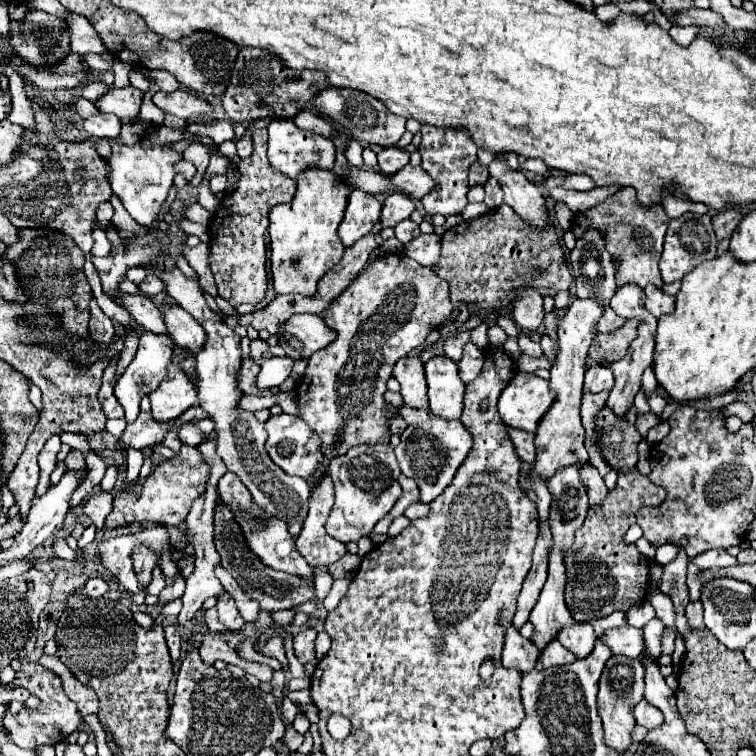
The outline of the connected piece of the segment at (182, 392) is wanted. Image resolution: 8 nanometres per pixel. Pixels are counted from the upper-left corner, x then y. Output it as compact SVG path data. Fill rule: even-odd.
M171 362L169 376L157 390L149 392L149 400L153 418L157 422L169 422L197 404L197 388L189 378L185 378L185 374L181 374L177 362Z

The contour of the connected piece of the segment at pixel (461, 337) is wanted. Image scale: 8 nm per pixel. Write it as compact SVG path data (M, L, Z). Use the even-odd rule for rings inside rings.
M469 330L467 332L457 332L455 336L449 336L445 342L443 342L443 352L451 358L451 360L455 360L455 362L459 362L461 360L461 356L463 356L463 346L469 342Z

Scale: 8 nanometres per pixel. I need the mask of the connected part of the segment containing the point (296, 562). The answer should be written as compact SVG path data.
M225 472L219 478L217 484L217 492L221 496L221 500L233 510L237 524L243 530L243 536L249 544L249 548L271 568L275 570L283 570L283 572L291 572L297 576L305 576L305 580L309 582L313 578L313 568L307 564L307 560L297 552L295 548L295 540L293 536L287 532L287 524L281 522L279 518L269 518L269 514L265 514L261 508L257 508L257 504L253 502L247 486L237 478L237 474L233 472Z

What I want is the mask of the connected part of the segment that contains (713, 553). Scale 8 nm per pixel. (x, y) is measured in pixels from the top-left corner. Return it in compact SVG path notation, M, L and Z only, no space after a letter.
M709 550L703 554L697 554L695 558L689 558L691 564L695 564L697 568L705 570L705 568L723 568L723 566L735 566L737 560L735 556L727 554L727 550Z

